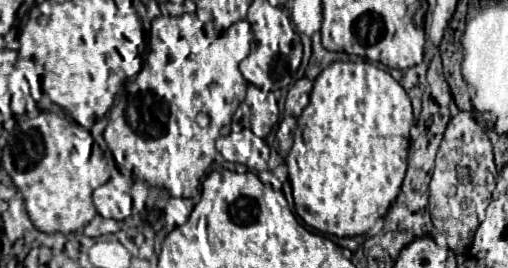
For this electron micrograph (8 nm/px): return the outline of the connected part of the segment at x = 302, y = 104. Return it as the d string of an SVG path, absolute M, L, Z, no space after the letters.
M300 78L300 80L288 90L288 98L286 98L286 114L290 114L290 116L300 116L300 112L308 106L310 90L312 90L312 80Z

